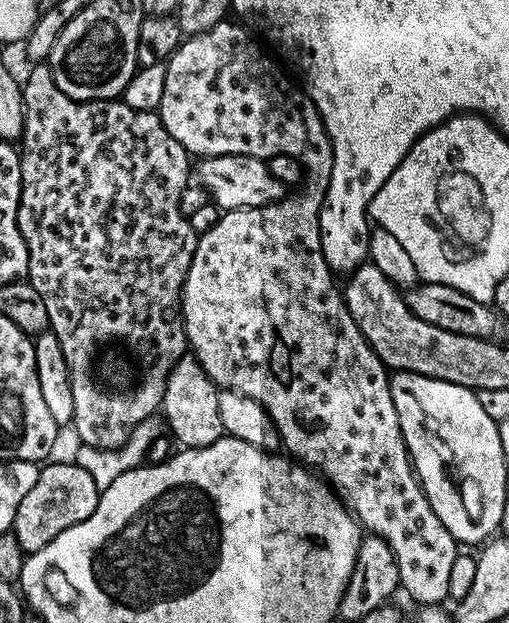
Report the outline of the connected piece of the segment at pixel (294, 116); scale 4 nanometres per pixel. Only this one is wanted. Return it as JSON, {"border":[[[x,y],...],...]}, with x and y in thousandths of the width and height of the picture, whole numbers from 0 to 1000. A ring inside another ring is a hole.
{"border":[[[440,32],[420,40],[409,51],[387,53],[365,59],[350,79],[336,87],[324,103],[324,140],[316,154],[316,167],[308,178],[326,210],[381,252],[415,252],[418,249],[489,249],[519,257],[538,249],[576,250],[595,266],[595,300],[566,310],[546,324],[530,324],[525,331],[499,331],[493,335],[462,335],[432,342],[426,360],[391,377],[391,390],[379,404],[379,417],[371,424],[371,437],[360,451],[360,477],[356,480],[356,509],[360,535],[373,567],[391,579],[395,591],[422,612],[432,626],[456,626],[473,636],[489,636],[489,642],[505,642],[528,661],[536,681],[548,695],[554,721],[574,737],[609,751],[633,764],[642,778],[666,795],[666,804],[697,827],[707,844],[723,859],[754,864],[776,894],[784,937],[790,952],[800,952],[825,974],[853,973],[868,968],[870,958],[882,953],[890,941],[898,872],[894,862],[859,835],[859,822],[843,809],[835,790],[823,780],[815,754],[807,750],[807,734],[788,693],[788,681],[780,668],[780,655],[772,655],[772,636],[764,629],[764,596],[752,579],[733,565],[733,559],[717,546],[709,526],[701,526],[701,514],[686,507],[686,494],[678,488],[668,461],[658,461],[660,441],[646,430],[639,411],[631,404],[629,337],[635,332],[639,308],[652,286],[654,241],[644,222],[642,207],[629,189],[619,164],[589,138],[568,128],[554,109],[497,64],[493,53],[479,40]]]}

